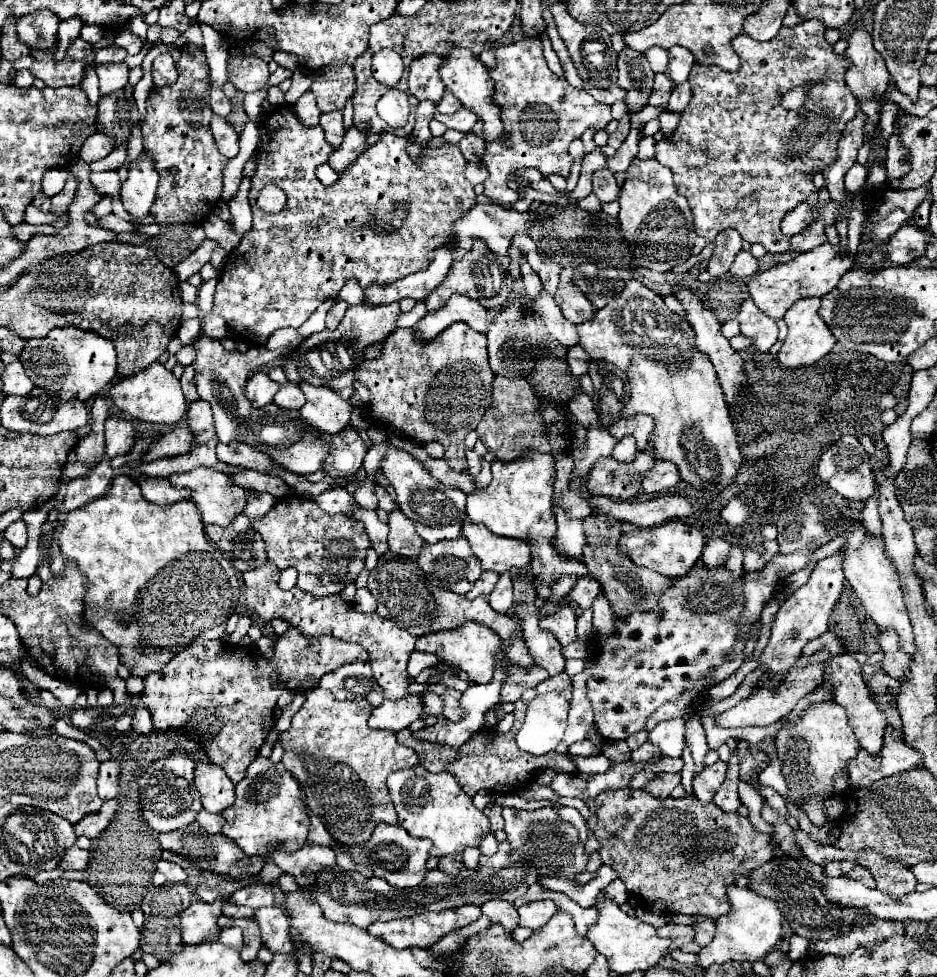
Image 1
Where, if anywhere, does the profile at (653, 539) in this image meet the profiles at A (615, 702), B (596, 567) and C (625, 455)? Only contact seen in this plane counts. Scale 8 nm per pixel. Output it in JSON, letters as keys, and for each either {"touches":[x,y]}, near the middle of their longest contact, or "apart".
{"A":{"touches":[686,573]},"B":{"touches":[639,564]},"C":"apart"}

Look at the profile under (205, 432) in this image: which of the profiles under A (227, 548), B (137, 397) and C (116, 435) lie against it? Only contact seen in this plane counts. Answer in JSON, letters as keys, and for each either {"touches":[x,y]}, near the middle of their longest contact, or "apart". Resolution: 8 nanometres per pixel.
{"A":"apart","B":{"touches":[186,412]},"C":"apart"}

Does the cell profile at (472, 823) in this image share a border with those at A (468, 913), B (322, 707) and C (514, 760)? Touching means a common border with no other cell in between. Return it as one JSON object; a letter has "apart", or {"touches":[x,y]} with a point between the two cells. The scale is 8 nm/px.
{"A":"apart","B":{"touches":[388,789]},"C":{"touches":[450,774]}}

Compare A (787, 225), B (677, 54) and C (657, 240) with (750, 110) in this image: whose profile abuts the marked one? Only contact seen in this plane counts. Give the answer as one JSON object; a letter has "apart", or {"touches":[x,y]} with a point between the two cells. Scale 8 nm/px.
{"A":{"touches":[785,214]},"B":{"touches":[690,70]},"C":{"touches":[679,193]}}

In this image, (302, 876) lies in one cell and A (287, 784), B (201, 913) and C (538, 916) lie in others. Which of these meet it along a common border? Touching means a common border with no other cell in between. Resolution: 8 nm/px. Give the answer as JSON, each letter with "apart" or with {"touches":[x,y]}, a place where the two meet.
{"A":{"touches":[284,849]},"B":"apart","C":"apart"}

